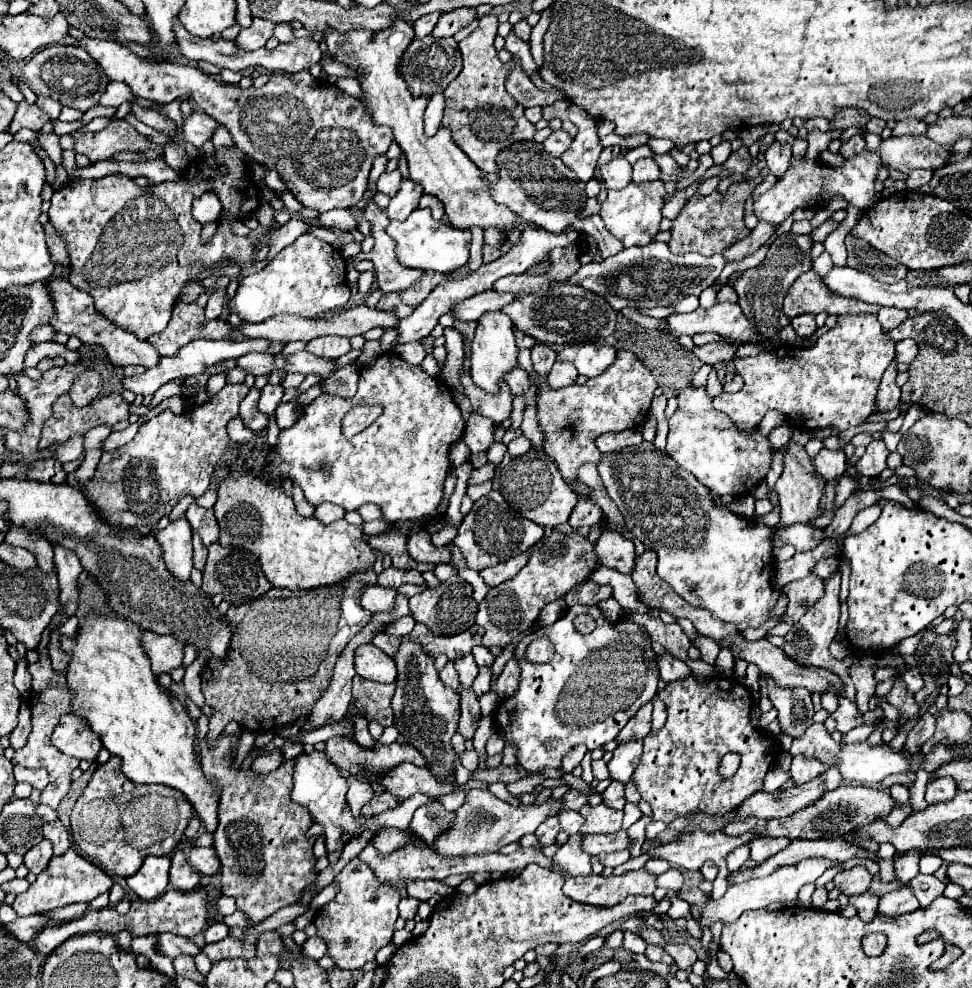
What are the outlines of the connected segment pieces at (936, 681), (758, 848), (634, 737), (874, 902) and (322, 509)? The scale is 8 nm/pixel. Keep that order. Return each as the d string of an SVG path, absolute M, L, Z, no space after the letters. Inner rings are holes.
M926 631L922 637L914 657L918 661L918 669L926 681L926 685L914 695L916 703L924 707L926 697L940 685L944 685L950 677L950 665L954 663L954 649L956 649L956 633L948 635L936 635L932 631Z
M760 837L760 839L752 841L752 847L750 847L750 857L752 857L752 861L762 863L762 861L766 861L768 857L772 857L774 853L778 853L780 849L784 849L788 843L790 843L788 839Z
M644 705L644 709L638 709L638 713L624 725L622 733L616 737L616 741L622 745L626 741L640 741L650 733L650 717L652 717L652 705Z
M864 893L860 897L852 897L850 905L854 905L858 909L858 917L868 923L876 917L876 909L878 909L878 897L872 893Z
M322 503L322 505L318 505L318 507L316 507L316 513L314 513L314 517L316 517L316 519L320 519L324 525L330 525L332 521L344 519L344 515L346 515L344 507L334 505L334 503Z

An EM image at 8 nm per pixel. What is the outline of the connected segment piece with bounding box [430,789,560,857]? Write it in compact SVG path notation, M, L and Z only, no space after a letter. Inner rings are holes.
M470 789L466 795L466 801L460 809L454 811L452 825L436 837L436 841L430 845L434 853L440 857L466 857L466 855L484 855L484 853L496 853L504 845L518 841L522 835L534 833L536 827L546 821L550 815L558 813L560 801L546 801L544 805L528 805L514 809L512 805L500 801L496 795L492 795L488 789Z

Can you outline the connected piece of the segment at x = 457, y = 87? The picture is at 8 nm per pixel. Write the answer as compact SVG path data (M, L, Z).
M484 15L474 33L460 41L464 59L462 73L444 89L444 117L442 125L450 127L454 143L478 165L484 173L496 173L500 167L496 157L502 149L518 141L532 141L536 129L524 117L524 107L506 91L506 77L516 67L516 61L502 63L494 49L498 19L496 15Z

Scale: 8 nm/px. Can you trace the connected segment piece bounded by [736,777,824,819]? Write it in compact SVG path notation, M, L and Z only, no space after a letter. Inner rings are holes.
M816 777L804 785L796 785L792 789L786 789L784 793L758 791L738 807L736 817L748 817L748 815L754 815L758 819L786 817L790 813L796 813L798 809L804 809L812 801L820 799L822 793L824 793L824 789L822 789L820 777Z

